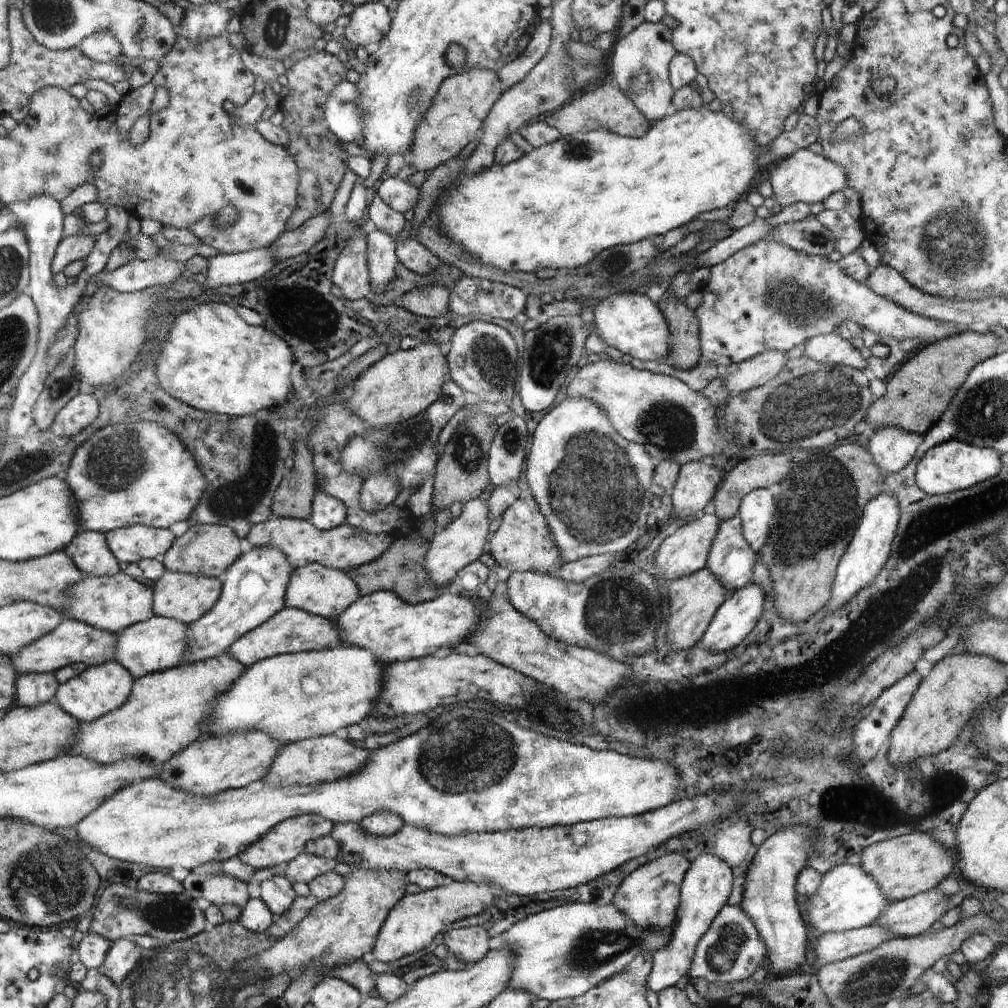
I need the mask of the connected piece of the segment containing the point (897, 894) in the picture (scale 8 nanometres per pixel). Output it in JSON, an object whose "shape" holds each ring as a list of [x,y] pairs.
{"shape":[[[920,831],[871,844],[861,856],[860,866],[879,884],[890,902],[936,889],[938,882],[952,872],[954,863],[950,852],[939,841]]]}

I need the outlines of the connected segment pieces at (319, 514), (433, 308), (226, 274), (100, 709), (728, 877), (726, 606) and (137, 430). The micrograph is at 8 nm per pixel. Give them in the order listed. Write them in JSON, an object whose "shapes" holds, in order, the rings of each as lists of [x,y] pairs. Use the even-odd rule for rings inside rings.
{"shapes":[[[[324,491],[316,494],[309,519],[316,528],[324,530],[336,528],[345,522],[346,517],[346,505],[339,498]]],[[[424,285],[408,291],[402,297],[401,306],[412,314],[423,317],[439,317],[450,312],[451,295],[448,288],[440,285]]],[[[271,248],[241,253],[220,253],[209,260],[206,280],[199,284],[203,290],[218,289],[262,278],[276,264]]],[[[112,661],[103,665],[91,666],[82,675],[66,684],[61,684],[57,692],[58,702],[82,723],[94,723],[112,711],[118,711],[131,700],[135,692],[137,678],[122,663]]],[[[700,855],[691,862],[683,878],[682,898],[676,911],[676,918],[670,926],[672,938],[665,947],[660,947],[653,954],[653,967],[648,979],[652,992],[658,994],[670,986],[676,986],[678,980],[688,974],[703,936],[710,930],[719,912],[727,905],[732,887],[733,872],[726,861],[717,859],[714,855]]],[[[758,583],[734,590],[716,612],[700,643],[718,652],[738,647],[758,624],[764,612],[764,598]]],[[[156,422],[116,424],[94,434],[76,454],[67,481],[79,498],[84,529],[108,534],[119,528],[146,525],[168,529],[188,519],[206,490],[206,480],[198,470],[194,456],[182,446],[175,432]]]]}

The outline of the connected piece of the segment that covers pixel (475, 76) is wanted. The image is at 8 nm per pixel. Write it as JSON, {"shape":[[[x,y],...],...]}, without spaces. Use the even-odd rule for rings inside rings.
{"shape":[[[472,69],[448,77],[414,132],[414,142],[407,156],[416,172],[432,171],[446,160],[457,158],[466,144],[476,140],[476,132],[480,130],[494,104],[503,96],[503,91],[499,73],[488,69]]]}

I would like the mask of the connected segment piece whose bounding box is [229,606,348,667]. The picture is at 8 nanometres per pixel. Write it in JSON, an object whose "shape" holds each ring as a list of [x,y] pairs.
{"shape":[[[285,606],[272,619],[232,643],[229,653],[232,653],[232,656],[240,660],[244,666],[249,667],[251,664],[258,663],[262,659],[270,659],[273,656],[335,649],[342,646],[348,646],[348,644],[345,644],[338,621],[313,615],[304,609]]]}

